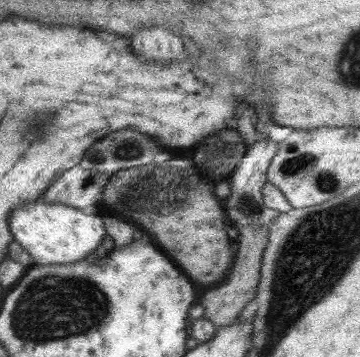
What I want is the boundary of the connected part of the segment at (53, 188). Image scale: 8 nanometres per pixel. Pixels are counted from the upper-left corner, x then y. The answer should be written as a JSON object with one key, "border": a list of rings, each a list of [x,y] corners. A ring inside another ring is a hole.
{"border":[[[72,167],[60,174],[42,193],[47,204],[64,204],[74,209],[89,210],[100,204],[102,190],[111,174]]]}

